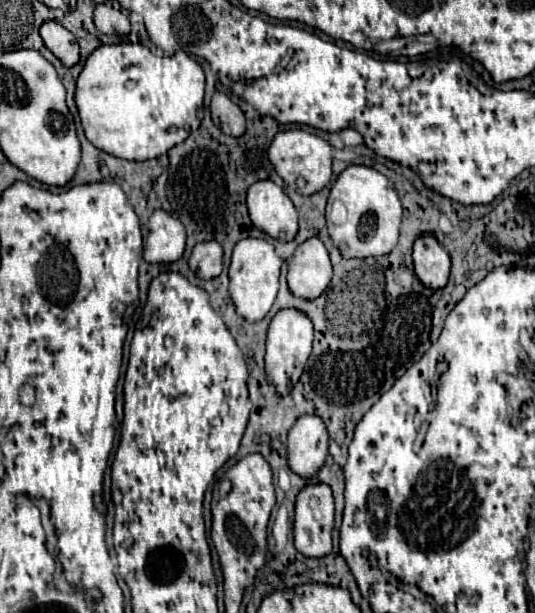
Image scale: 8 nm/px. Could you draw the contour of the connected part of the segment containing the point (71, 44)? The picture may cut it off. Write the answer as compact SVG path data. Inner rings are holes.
M46 20L40 26L40 36L44 44L52 50L52 54L64 64L64 66L74 66L80 60L80 48L72 32L68 32L62 24L54 20Z

